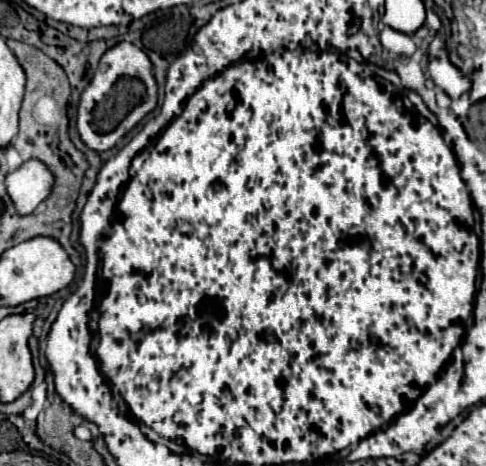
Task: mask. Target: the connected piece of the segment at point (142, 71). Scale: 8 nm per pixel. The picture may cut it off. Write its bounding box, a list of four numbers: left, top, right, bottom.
[76,42,156,150]

